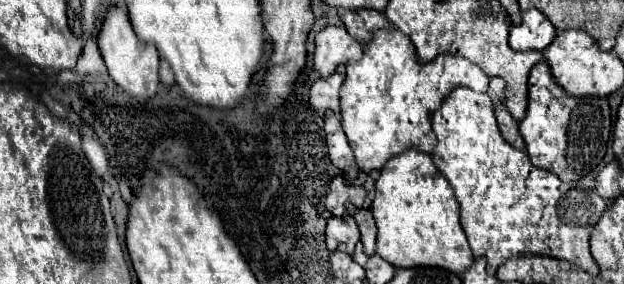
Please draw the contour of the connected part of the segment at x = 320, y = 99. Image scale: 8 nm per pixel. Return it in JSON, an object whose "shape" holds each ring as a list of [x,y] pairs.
{"shape":[[[337,69],[331,77],[327,79],[317,79],[311,85],[311,93],[309,93],[309,103],[311,107],[323,115],[325,109],[331,109],[337,118],[341,118],[340,108],[340,88],[345,79],[345,71]]]}

